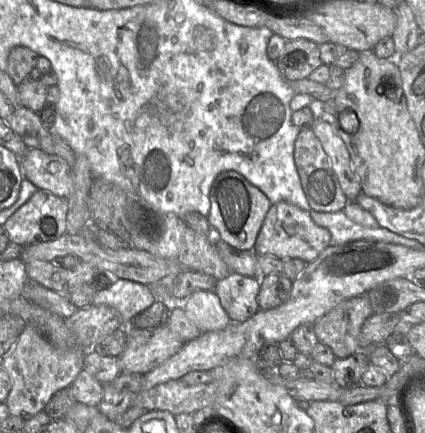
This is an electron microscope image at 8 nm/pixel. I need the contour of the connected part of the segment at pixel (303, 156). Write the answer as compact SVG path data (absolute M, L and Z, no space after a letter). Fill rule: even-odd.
M302 128L294 143L294 163L299 174L301 186L310 207L319 212L337 212L349 202L341 189L331 162L312 128Z

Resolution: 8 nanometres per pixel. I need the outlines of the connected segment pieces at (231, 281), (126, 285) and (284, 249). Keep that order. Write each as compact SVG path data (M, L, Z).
M229 273L225 278L217 280L213 291L232 322L244 322L259 311L257 296L260 278L260 273L257 277Z
M114 278L106 289L97 291L91 305L108 305L116 309L125 325L138 313L150 307L155 298L147 285L128 279Z
M281 201L269 208L258 233L254 251L257 255L271 255L282 260L298 258L310 263L330 244L329 230L315 224L308 212Z

